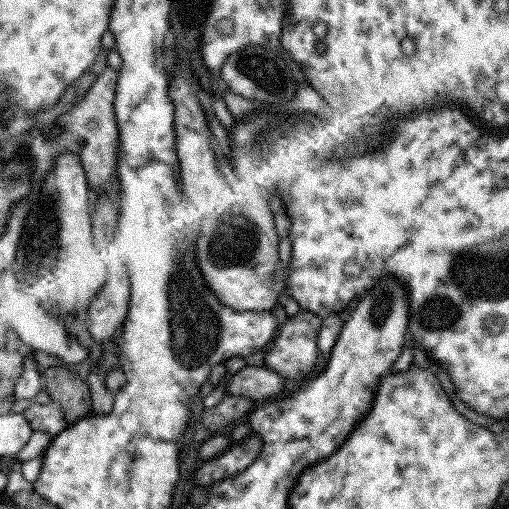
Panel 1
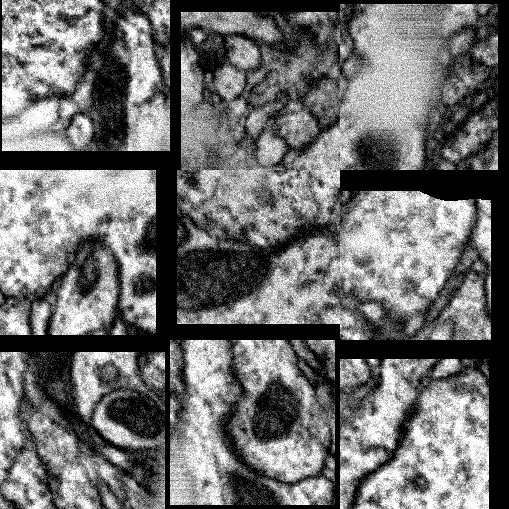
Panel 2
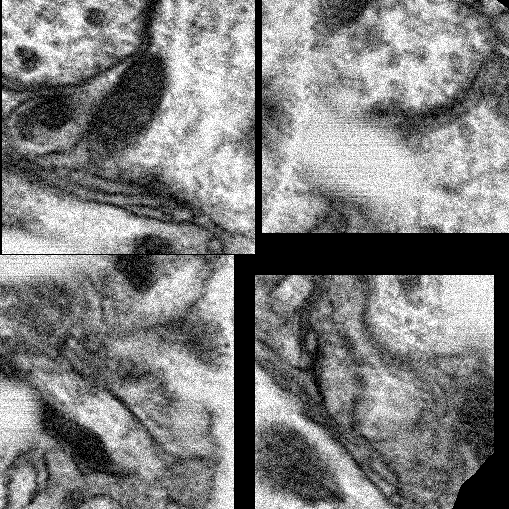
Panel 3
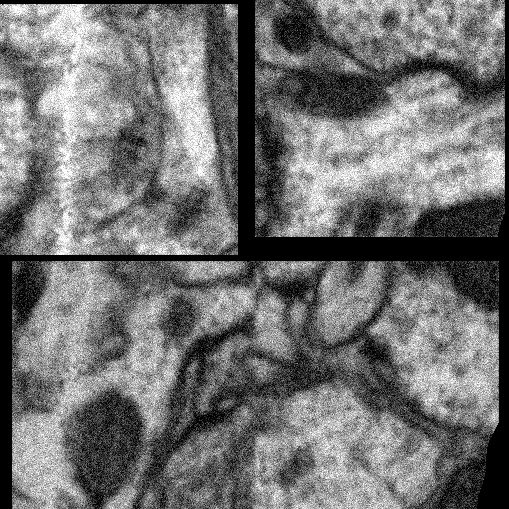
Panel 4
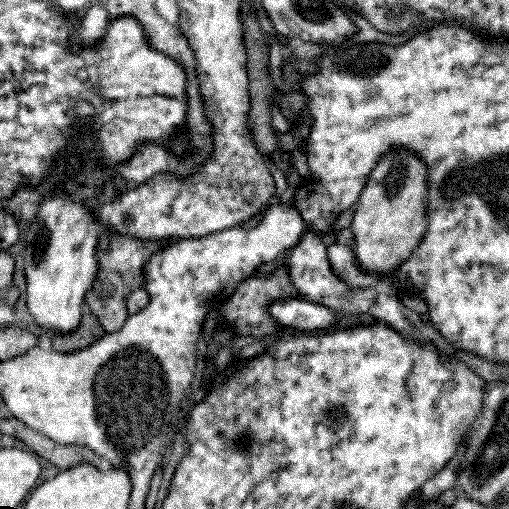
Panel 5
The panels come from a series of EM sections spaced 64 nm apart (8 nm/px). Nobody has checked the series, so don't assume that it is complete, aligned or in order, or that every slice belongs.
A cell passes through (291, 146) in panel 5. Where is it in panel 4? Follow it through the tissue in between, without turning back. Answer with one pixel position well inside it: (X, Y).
(263, 165)

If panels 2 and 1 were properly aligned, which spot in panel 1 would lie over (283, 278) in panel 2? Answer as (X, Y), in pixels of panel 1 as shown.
(415, 144)

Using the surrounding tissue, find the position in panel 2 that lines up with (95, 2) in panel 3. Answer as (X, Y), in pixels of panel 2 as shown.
(273, 185)

